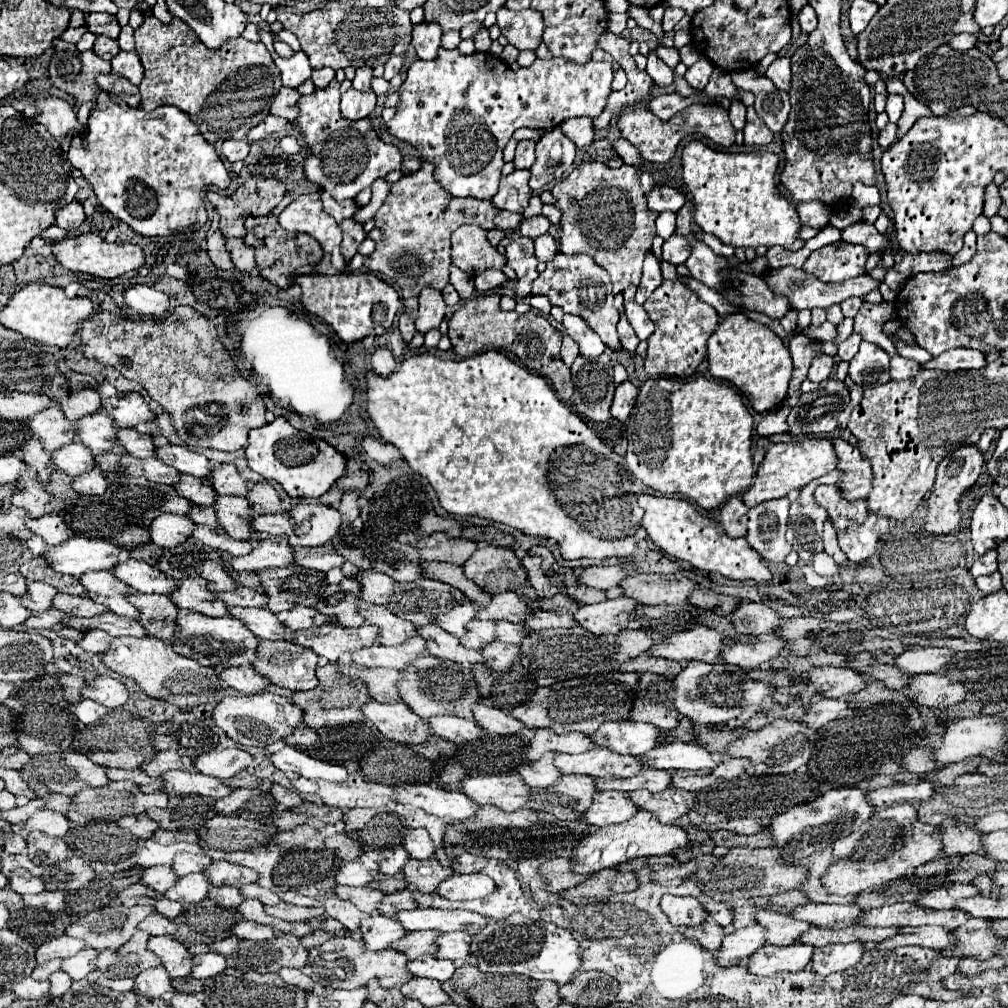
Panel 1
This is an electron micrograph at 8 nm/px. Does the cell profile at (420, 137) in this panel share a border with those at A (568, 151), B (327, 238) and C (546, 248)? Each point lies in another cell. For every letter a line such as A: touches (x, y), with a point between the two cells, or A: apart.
A: touches (551, 129)
B: apart
C: apart

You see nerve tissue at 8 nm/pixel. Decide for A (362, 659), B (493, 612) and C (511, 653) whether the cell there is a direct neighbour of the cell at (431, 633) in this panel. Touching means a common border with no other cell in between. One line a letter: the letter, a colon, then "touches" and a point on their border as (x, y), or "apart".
A: touches (424, 641)
B: apart
C: touches (482, 656)

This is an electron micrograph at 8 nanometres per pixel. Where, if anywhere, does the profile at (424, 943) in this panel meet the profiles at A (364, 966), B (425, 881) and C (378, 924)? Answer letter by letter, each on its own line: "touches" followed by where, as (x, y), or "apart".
A: touches (399, 952)
B: apart
C: touches (397, 939)

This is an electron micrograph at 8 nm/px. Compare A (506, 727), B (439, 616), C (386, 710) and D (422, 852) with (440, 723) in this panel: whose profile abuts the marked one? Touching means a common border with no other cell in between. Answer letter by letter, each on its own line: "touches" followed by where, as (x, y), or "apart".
A: touches (478, 724)
B: apart
C: touches (428, 726)
D: apart

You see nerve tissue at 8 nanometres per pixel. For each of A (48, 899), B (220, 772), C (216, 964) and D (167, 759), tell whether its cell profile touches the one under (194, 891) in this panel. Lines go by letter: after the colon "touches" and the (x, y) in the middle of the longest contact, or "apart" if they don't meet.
A: apart
B: apart
C: apart
D: apart

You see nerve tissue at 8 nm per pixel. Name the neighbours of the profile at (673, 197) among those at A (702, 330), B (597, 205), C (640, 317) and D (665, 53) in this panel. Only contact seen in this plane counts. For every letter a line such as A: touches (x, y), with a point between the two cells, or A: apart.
A: apart
B: touches (647, 201)
C: apart
D: apart

